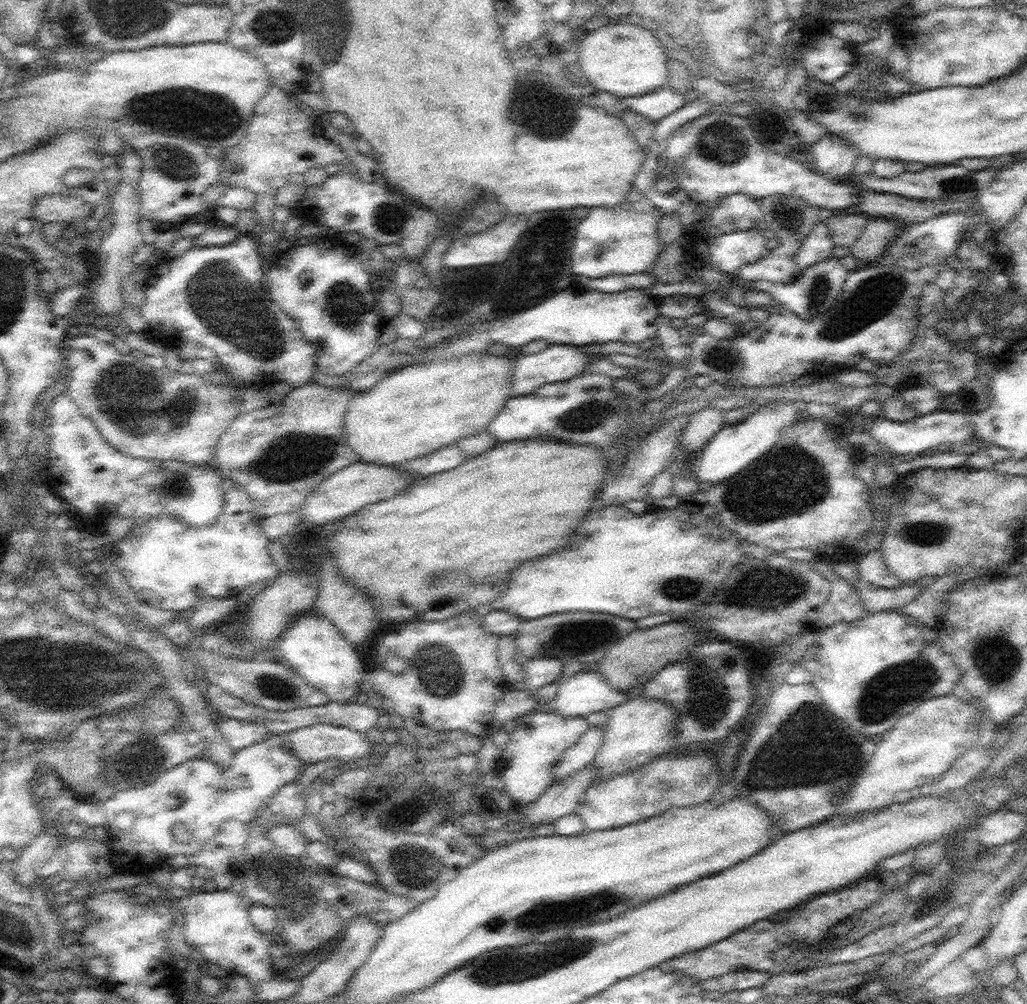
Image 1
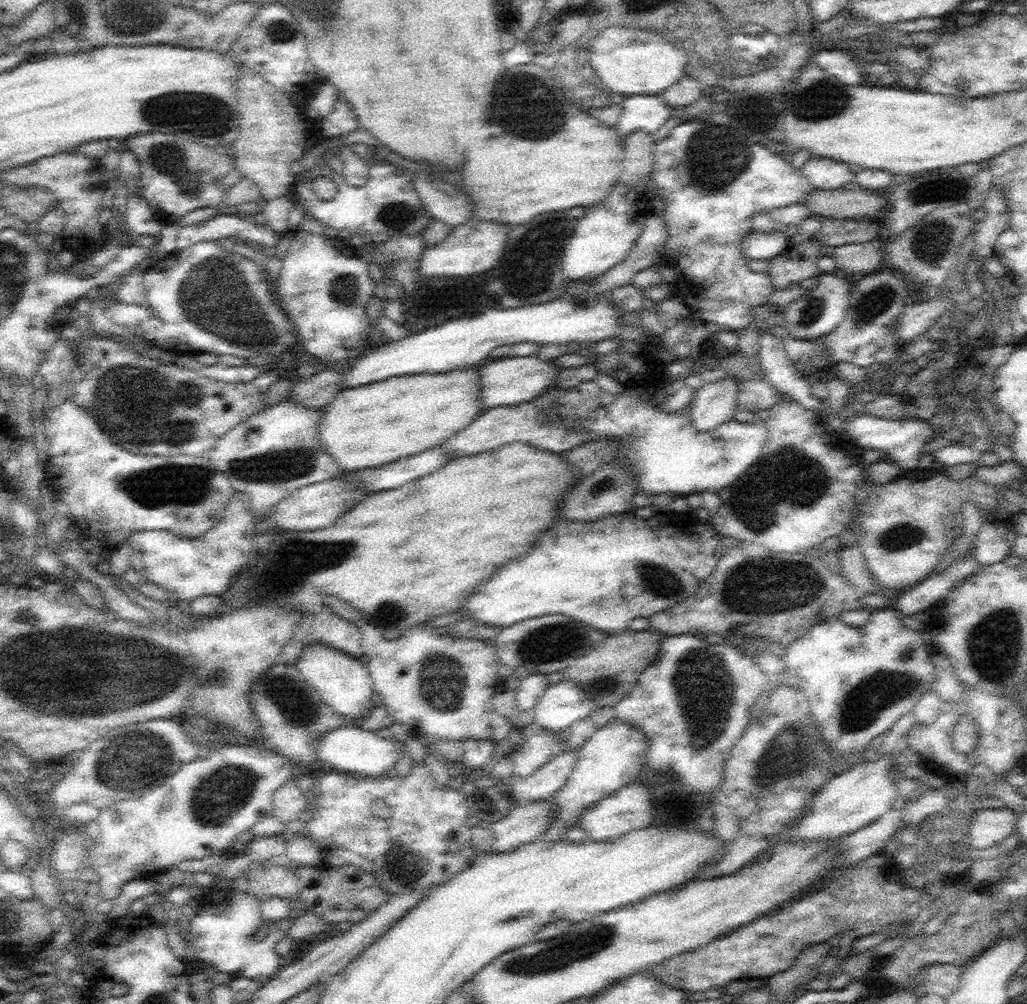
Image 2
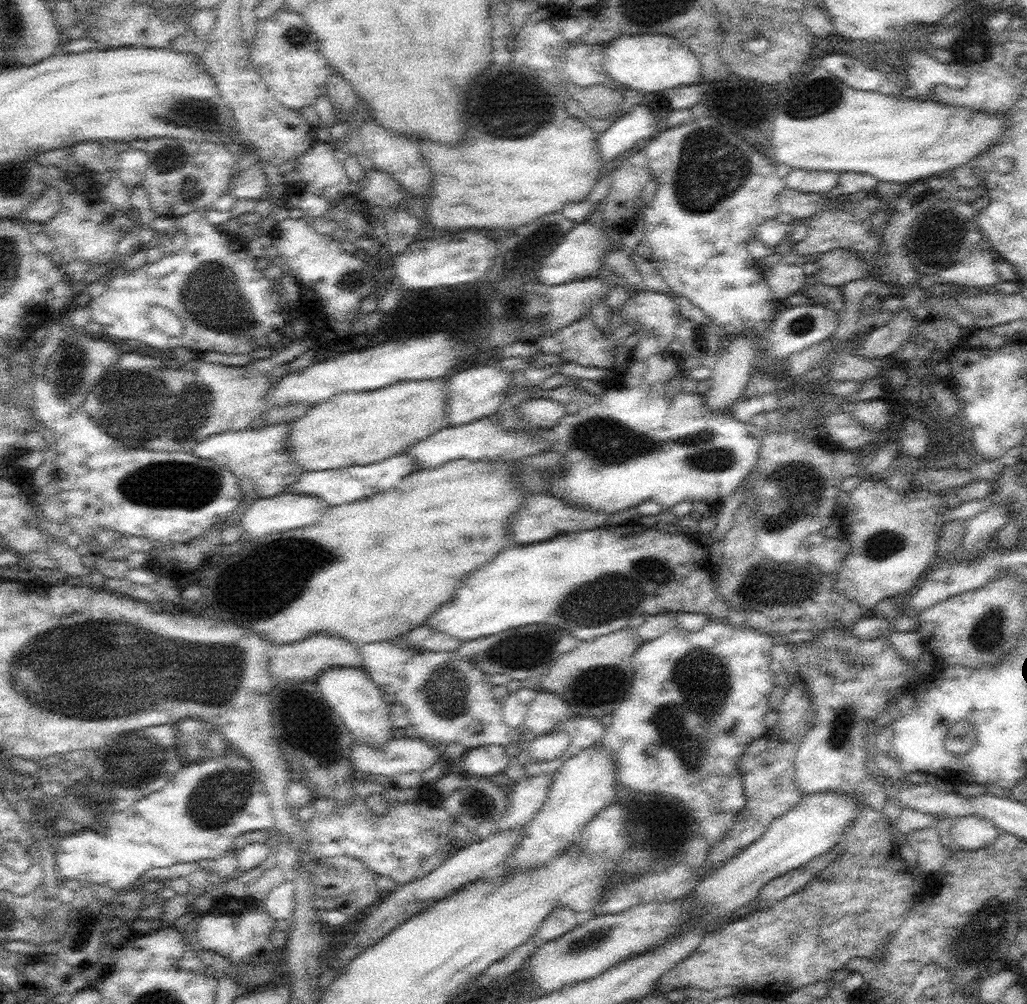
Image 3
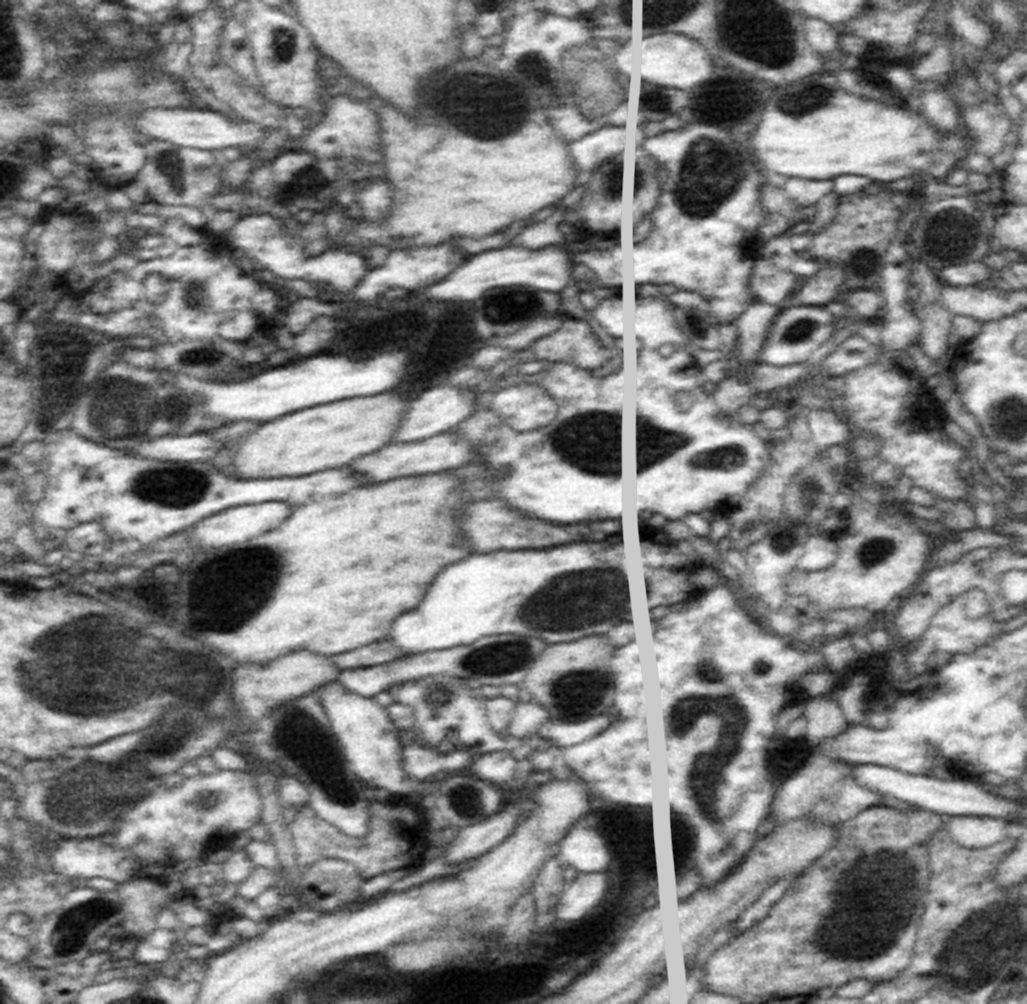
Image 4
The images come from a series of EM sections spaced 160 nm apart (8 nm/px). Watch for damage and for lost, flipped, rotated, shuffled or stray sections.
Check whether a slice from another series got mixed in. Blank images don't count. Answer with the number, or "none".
none

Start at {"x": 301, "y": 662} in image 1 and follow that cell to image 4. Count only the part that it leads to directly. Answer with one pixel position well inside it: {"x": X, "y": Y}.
{"x": 374, "y": 747}

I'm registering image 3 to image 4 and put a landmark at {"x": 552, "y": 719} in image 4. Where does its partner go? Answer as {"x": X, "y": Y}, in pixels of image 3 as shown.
{"x": 560, "y": 719}

